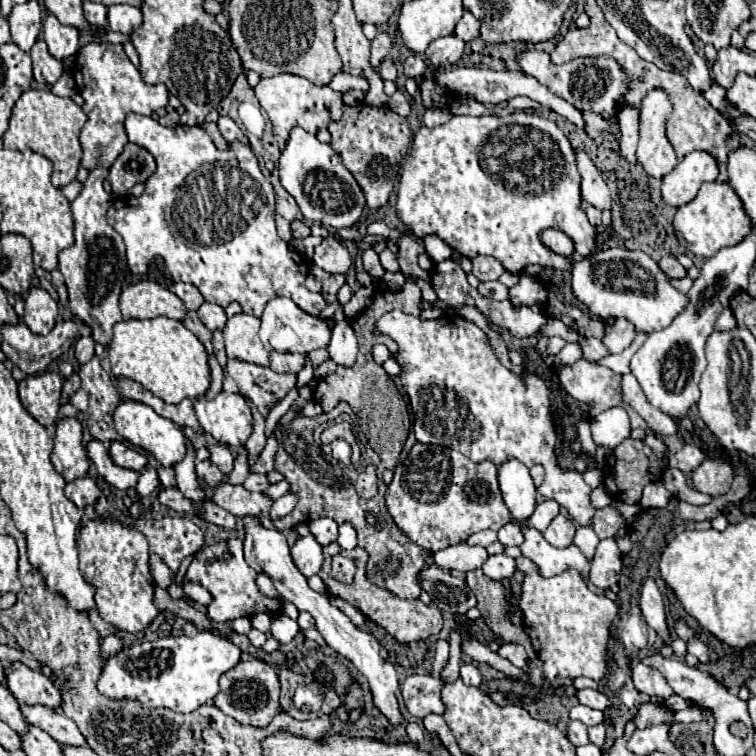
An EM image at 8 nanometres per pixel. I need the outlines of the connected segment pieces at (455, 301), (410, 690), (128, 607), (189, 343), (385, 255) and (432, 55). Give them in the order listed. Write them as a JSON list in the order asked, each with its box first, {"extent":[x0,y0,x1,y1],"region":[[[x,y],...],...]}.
[{"extent":[431,259,475,309],"region":[[[451,259],[435,265],[431,273],[431,285],[437,297],[451,307],[461,309],[463,305],[475,305],[475,299],[471,297],[471,285],[465,279],[465,271]]]},{"extent":[401,675,445,719],"region":[[[409,675],[401,685],[401,695],[411,715],[423,719],[429,713],[443,715],[445,705],[441,701],[441,679],[431,675]]]},{"extent":[77,521,157,633],"region":[[[89,521],[77,535],[79,549],[79,571],[85,581],[95,587],[95,607],[101,619],[119,631],[139,633],[155,617],[157,609],[153,605],[153,575],[149,571],[149,545],[147,539],[117,521]]]},{"extent":[107,317,209,403],"region":[[[157,317],[149,321],[129,319],[113,327],[113,339],[107,347],[111,375],[115,379],[133,379],[161,397],[165,403],[179,403],[185,397],[201,397],[209,389],[209,363],[207,351],[201,341],[185,329],[181,321]]]},{"extent":[379,247,399,273],"region":[[[385,247],[385,249],[379,253],[379,259],[381,259],[381,265],[383,265],[383,269],[385,269],[385,271],[391,271],[391,273],[399,271],[397,257],[395,257],[395,253],[393,253],[389,247]]]},{"extent":[425,35,465,69],"region":[[[455,35],[439,37],[439,39],[429,43],[425,57],[427,57],[431,67],[447,69],[447,67],[453,67],[461,59],[463,47],[465,47],[465,43],[461,39],[457,39]]]}]

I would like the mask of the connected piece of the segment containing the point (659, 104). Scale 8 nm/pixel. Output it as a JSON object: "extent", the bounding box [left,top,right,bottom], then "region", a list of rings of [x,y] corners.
{"extent":[637,89,677,179],"region":[[[651,89],[641,101],[641,141],[637,159],[641,167],[655,179],[665,177],[677,165],[675,151],[665,137],[667,117],[671,115],[671,99],[663,89]]]}

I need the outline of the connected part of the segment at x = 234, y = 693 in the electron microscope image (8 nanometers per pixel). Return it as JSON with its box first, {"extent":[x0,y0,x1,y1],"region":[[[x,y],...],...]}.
{"extent":[213,659,279,727],"region":[[[261,659],[241,661],[231,669],[231,673],[223,673],[219,679],[221,691],[215,695],[213,705],[221,709],[227,717],[233,717],[241,725],[251,727],[267,727],[271,719],[279,713],[279,679],[273,665],[267,665]]]}

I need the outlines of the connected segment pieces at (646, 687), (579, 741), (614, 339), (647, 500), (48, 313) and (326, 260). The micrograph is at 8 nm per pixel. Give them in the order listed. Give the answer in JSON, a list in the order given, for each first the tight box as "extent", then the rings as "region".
[{"extent":[633,663,673,699],"region":[[[637,663],[633,667],[633,683],[639,693],[657,695],[661,699],[669,699],[673,695],[673,689],[667,685],[663,675],[657,669],[651,669],[643,663]]]},{"extent":[567,721,589,747],"region":[[[571,721],[571,723],[569,723],[567,737],[569,737],[569,741],[571,741],[575,747],[579,747],[579,745],[587,745],[587,743],[589,743],[587,727],[585,727],[581,721]]]},{"extent":[601,319,635,353],"region":[[[617,319],[613,329],[609,333],[605,333],[605,337],[601,341],[609,349],[609,353],[621,353],[623,349],[629,347],[629,343],[633,339],[635,339],[635,327],[625,319]]]},{"extent":[641,481,673,509],"region":[[[655,481],[655,483],[649,483],[645,489],[643,489],[643,499],[641,499],[641,507],[643,509],[649,509],[649,507],[663,507],[669,503],[673,495],[663,487],[661,481]]]},{"extent":[23,287,57,335],"region":[[[31,287],[27,299],[25,299],[25,313],[23,323],[37,335],[47,335],[57,319],[57,303],[51,299],[51,295],[41,287]]]},{"extent":[315,237,351,273],"region":[[[327,237],[323,239],[321,245],[315,247],[315,265],[325,269],[327,273],[347,273],[351,267],[351,257],[349,251],[343,247],[343,243]]]}]

